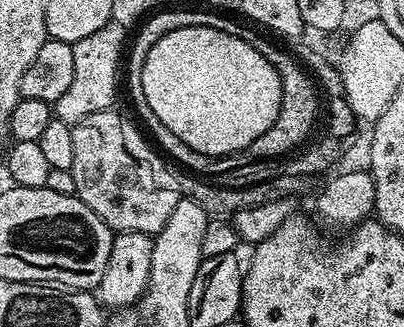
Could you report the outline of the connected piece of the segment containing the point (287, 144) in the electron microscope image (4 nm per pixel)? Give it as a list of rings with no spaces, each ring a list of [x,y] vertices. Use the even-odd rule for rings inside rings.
[[[261,35],[252,36],[251,42],[255,49],[259,49],[259,53],[263,53],[263,57],[267,57],[267,61],[271,61],[271,65],[279,73],[281,104],[279,105],[279,117],[275,117],[271,129],[267,129],[263,137],[259,137],[250,145],[247,155],[249,159],[277,159],[287,154],[288,151],[295,150],[301,142],[304,144],[310,138],[308,135],[312,133],[313,126],[317,123],[317,111],[319,115],[319,88],[311,78],[310,72],[298,60],[297,64],[283,48],[276,47],[272,43],[274,42],[272,38]]]

